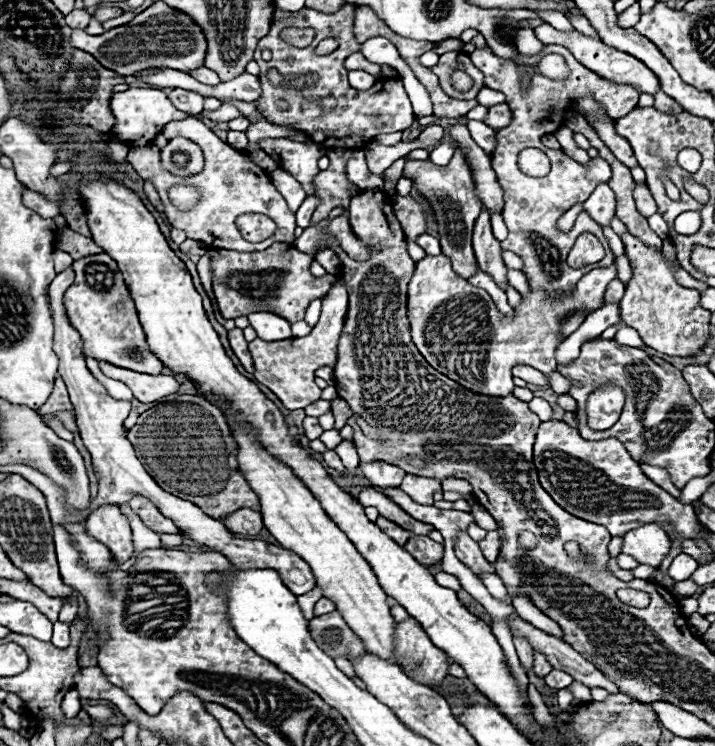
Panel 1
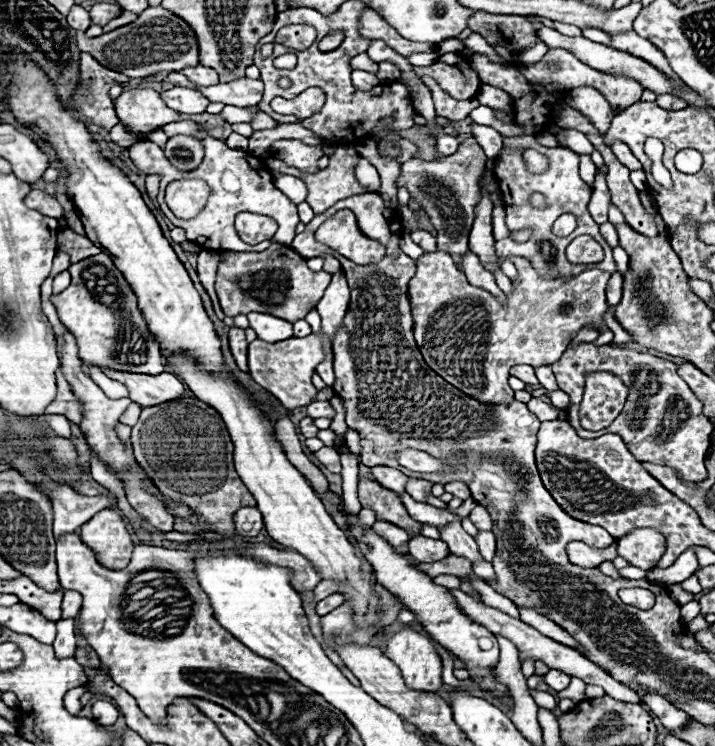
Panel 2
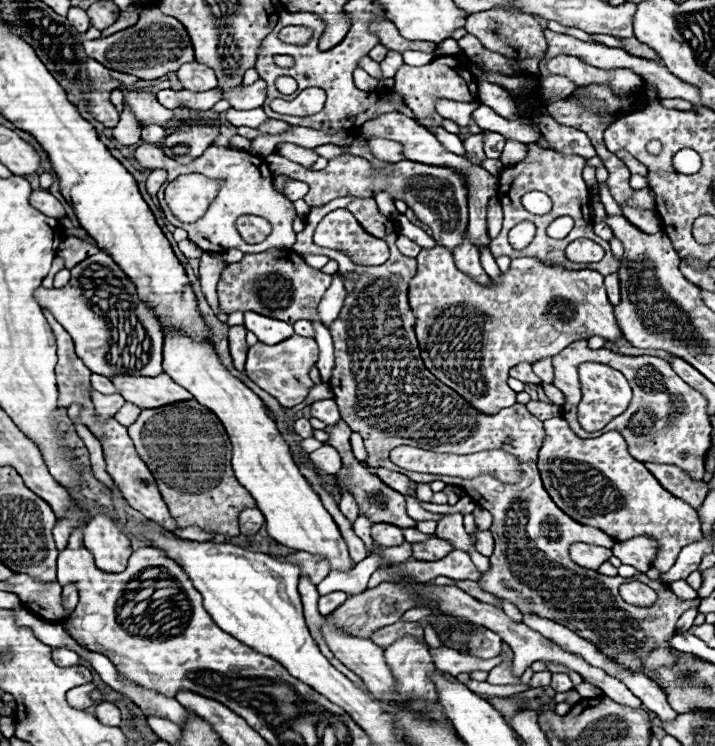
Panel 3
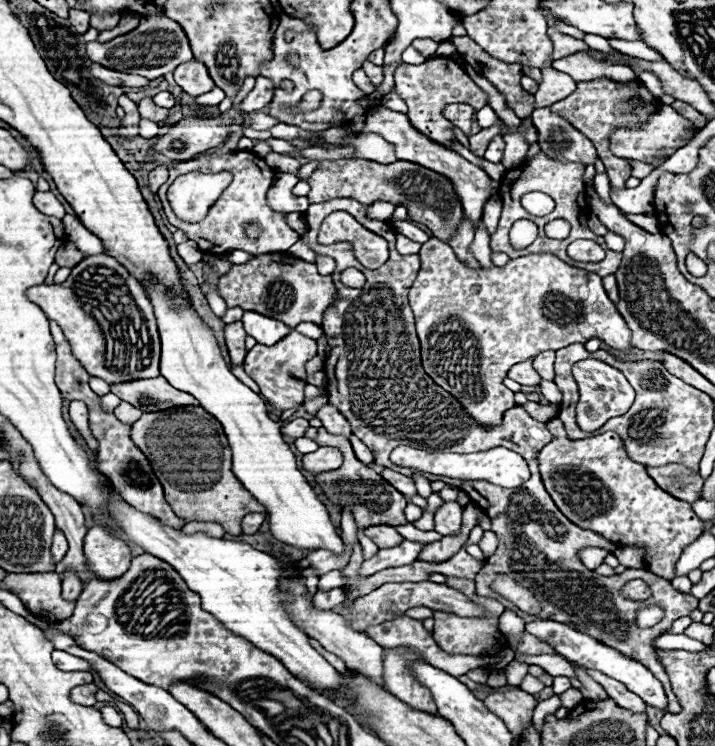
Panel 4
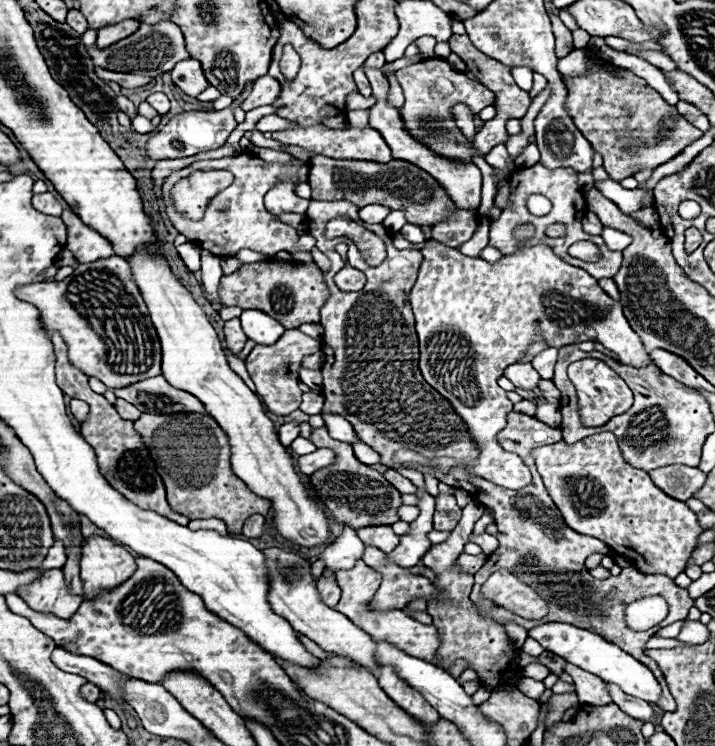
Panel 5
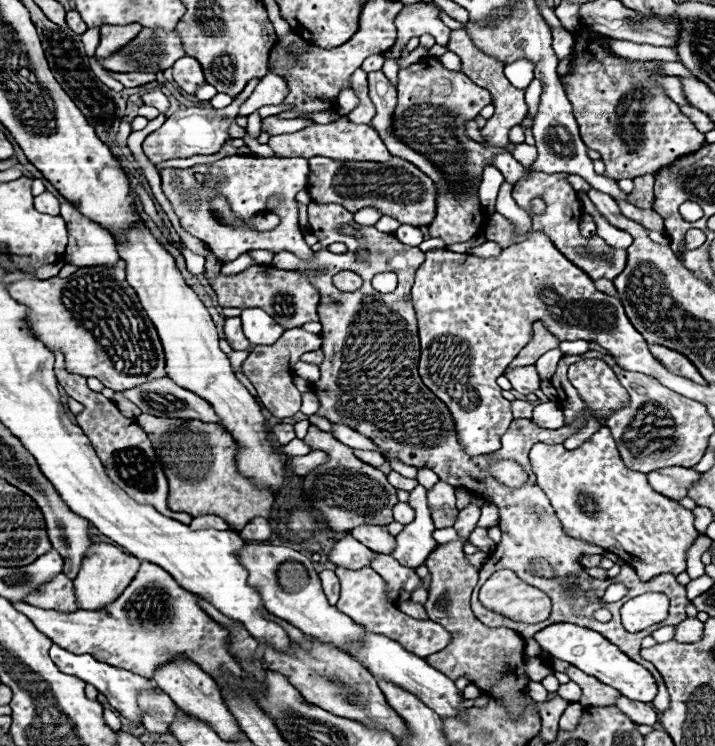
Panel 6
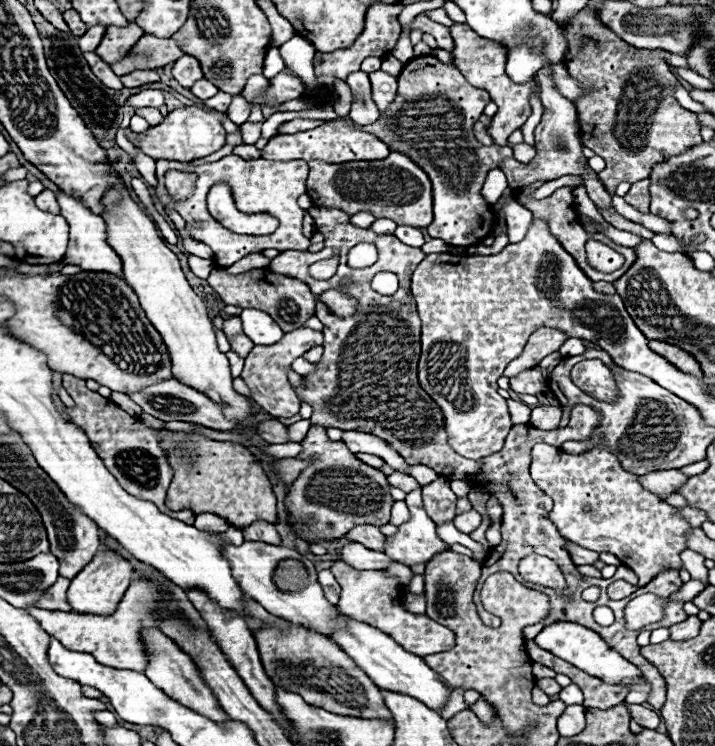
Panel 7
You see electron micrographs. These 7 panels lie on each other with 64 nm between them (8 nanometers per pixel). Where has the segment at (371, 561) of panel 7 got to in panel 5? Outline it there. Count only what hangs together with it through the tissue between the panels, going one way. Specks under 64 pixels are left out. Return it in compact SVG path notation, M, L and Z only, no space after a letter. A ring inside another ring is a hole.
M344 528L342 536L338 536L336 542L328 546L318 558L324 560L326 568L330 570L340 570L340 568L346 570L354 568L356 560L362 560L362 556L364 556L364 544L356 536L356 530Z

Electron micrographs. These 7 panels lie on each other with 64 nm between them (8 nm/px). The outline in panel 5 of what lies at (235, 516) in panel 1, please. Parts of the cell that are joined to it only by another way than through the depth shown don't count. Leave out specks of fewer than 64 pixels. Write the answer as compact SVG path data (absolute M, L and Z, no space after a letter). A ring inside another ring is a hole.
M260 514L250 516L250 518L246 520L246 524L244 524L242 534L244 534L246 538L260 538L260 536L264 534L264 516L260 516Z

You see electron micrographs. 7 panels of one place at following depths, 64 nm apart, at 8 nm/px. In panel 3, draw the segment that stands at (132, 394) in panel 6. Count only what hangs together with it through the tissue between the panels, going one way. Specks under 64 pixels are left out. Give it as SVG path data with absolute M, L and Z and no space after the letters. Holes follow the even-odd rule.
M166 374L156 378L146 376L114 376L112 384L124 396L126 402L136 404L138 408L160 408L166 404L176 404L190 400L192 394L178 386L176 382L168 380Z

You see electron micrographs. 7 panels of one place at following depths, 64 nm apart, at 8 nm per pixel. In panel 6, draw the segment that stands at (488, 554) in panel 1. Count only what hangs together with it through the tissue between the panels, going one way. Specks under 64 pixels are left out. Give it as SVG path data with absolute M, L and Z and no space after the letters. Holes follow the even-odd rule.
M476 528L472 534L470 534L470 542L474 546L478 546L482 552L492 552L496 548L496 544L486 536L486 528Z

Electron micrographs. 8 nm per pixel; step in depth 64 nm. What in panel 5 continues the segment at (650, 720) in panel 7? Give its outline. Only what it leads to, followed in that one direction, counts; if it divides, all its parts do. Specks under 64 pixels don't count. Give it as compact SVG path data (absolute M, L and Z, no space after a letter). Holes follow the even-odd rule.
M608 684L608 688L610 688L614 704L618 704L622 712L626 712L628 716L632 716L636 720L646 720L646 722L654 720L654 710L652 710L652 706L648 702L624 694L616 684Z

